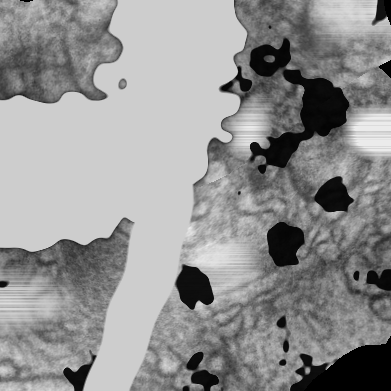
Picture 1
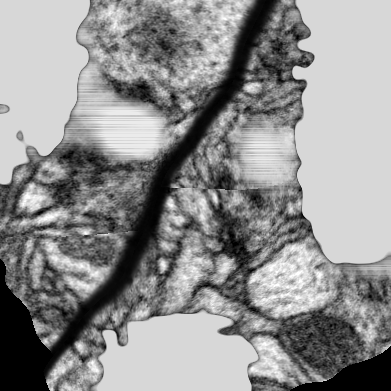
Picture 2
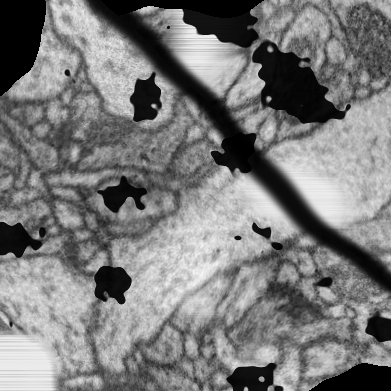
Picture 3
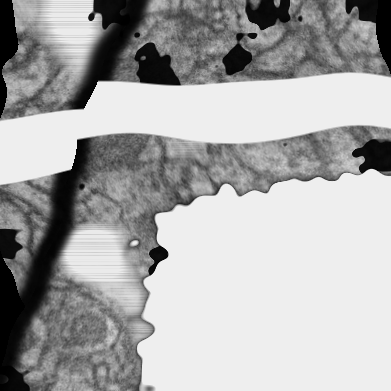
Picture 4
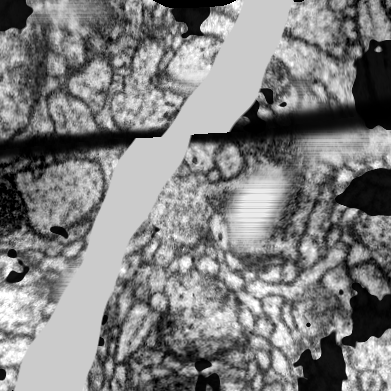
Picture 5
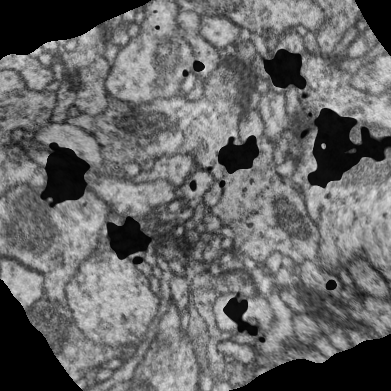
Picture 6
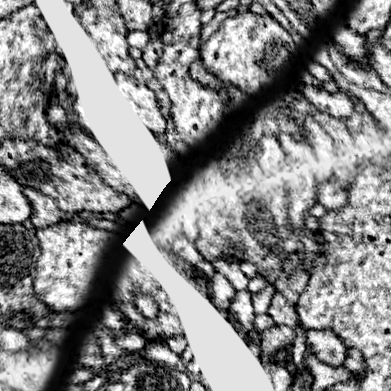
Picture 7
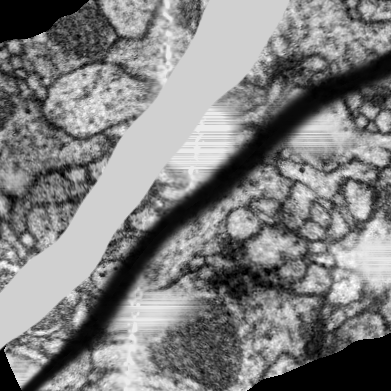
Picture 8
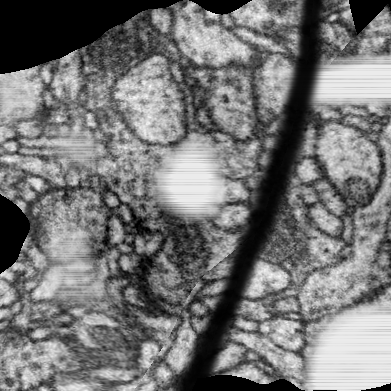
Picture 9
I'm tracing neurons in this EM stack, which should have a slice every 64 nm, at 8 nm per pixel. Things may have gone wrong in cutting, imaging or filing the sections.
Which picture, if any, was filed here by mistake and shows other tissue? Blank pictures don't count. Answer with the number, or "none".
3

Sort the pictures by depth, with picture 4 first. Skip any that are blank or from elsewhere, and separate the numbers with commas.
4, 9, 5, 1, 7, 2, 6, 8

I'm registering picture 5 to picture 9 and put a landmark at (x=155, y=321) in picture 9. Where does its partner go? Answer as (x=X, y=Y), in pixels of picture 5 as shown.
(x=301, y=263)

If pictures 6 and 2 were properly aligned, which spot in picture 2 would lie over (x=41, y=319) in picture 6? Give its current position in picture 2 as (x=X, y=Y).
(x=309, y=342)

